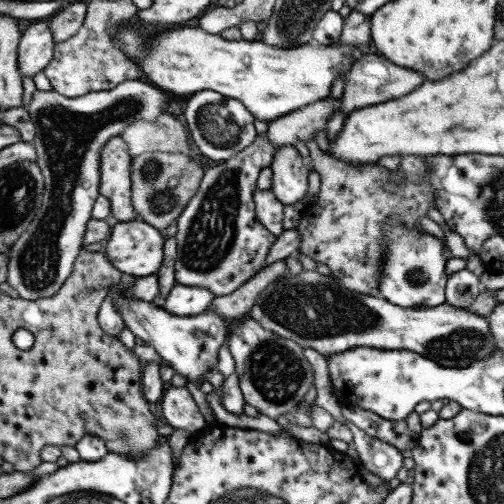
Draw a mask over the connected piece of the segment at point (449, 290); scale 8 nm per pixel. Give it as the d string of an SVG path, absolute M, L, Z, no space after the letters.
M464 268L449 276L445 287L445 302L452 304L452 306L469 307L476 300L476 297L486 290L479 277L467 269Z

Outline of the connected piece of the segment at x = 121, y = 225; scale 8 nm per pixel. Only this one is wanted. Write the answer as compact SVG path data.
M140 220L120 221L112 227L103 251L120 273L138 278L154 275L161 268L164 258L164 243L164 233L151 224Z

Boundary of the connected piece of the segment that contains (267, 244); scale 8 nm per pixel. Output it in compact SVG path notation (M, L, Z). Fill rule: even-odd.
M262 132L253 144L229 160L222 161L214 168L205 168L200 187L176 221L177 283L208 289L215 297L228 296L265 266L277 236L257 218L254 190L262 168L272 165L280 148L271 142L267 133Z

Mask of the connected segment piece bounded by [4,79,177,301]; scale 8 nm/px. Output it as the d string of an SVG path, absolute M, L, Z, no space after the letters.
M128 79L120 82L112 90L84 94L76 98L62 96L56 91L34 91L28 112L35 126L33 146L36 150L37 164L44 178L43 202L37 211L35 220L16 238L16 242L6 250L8 255L8 285L18 291L19 297L26 300L50 298L56 294L68 279L78 253L83 249L86 225L92 219L92 210L96 198L100 195L101 153L110 139L122 135L126 126L146 120L156 122L158 116L169 112L170 102L177 98L164 89L158 88L146 80Z

